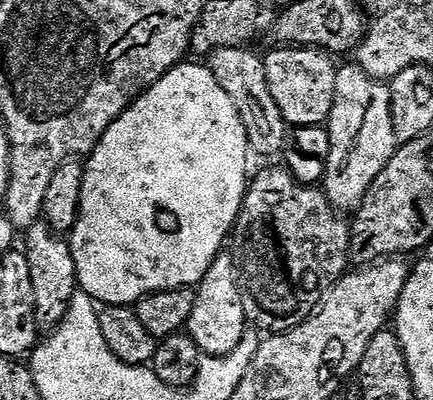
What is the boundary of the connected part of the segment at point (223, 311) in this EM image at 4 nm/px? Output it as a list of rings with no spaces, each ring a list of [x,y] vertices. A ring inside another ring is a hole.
[[[222,254],[209,267],[204,280],[199,285],[195,310],[187,325],[187,334],[206,357],[229,356],[237,346],[246,343],[245,293],[241,287],[239,264],[232,255]]]

